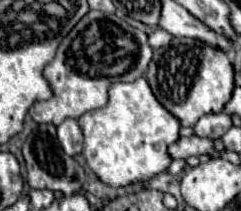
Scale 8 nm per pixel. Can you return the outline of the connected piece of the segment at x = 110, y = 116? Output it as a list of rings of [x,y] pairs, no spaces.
[[[146,78],[116,82],[108,90],[108,104],[78,118],[84,132],[84,158],[90,170],[108,186],[120,188],[132,182],[146,182],[168,168],[166,148],[178,140],[180,122],[154,98]]]

